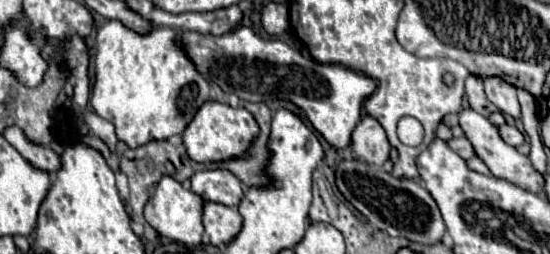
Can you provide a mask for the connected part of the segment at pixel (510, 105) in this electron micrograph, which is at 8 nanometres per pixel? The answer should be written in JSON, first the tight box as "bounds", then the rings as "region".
{"bounds":[484,78,520,118],"region":[[[484,78],[484,88],[488,100],[498,106],[498,110],[506,116],[520,118],[520,104],[516,98],[516,88],[500,78]]]}

